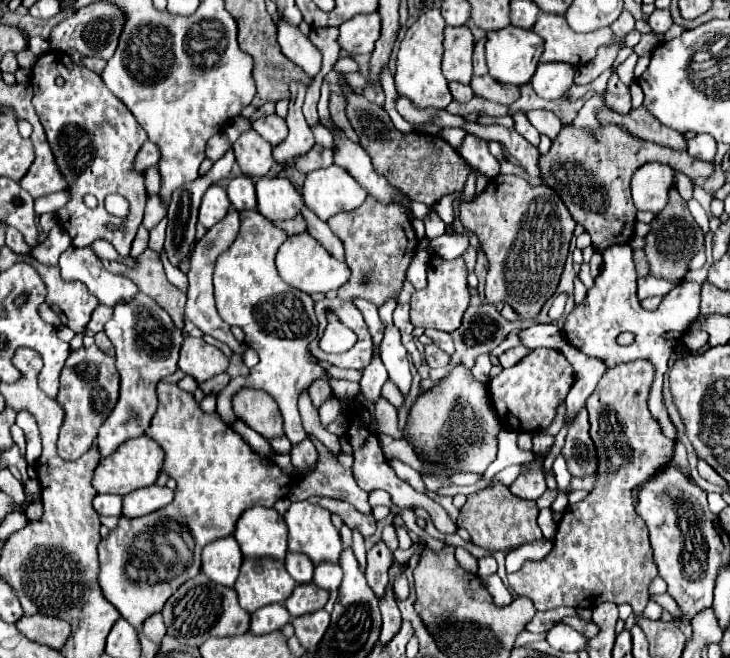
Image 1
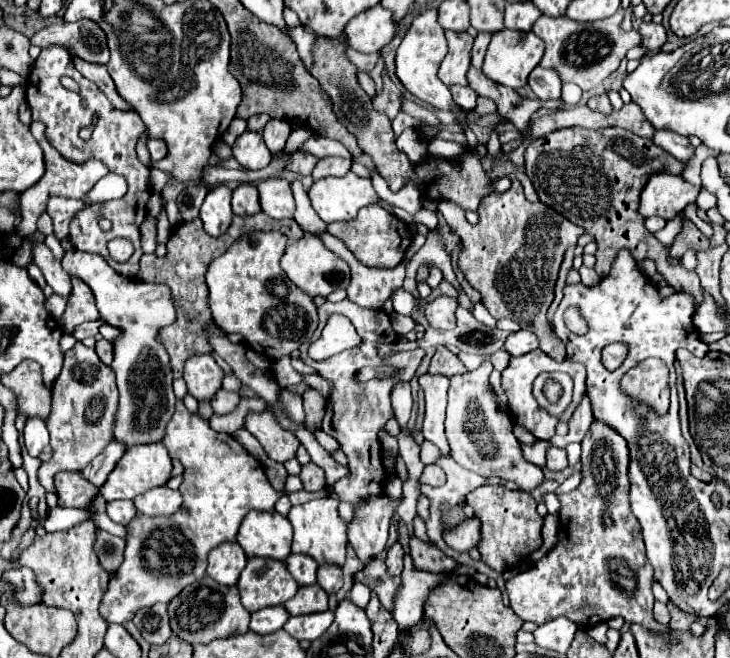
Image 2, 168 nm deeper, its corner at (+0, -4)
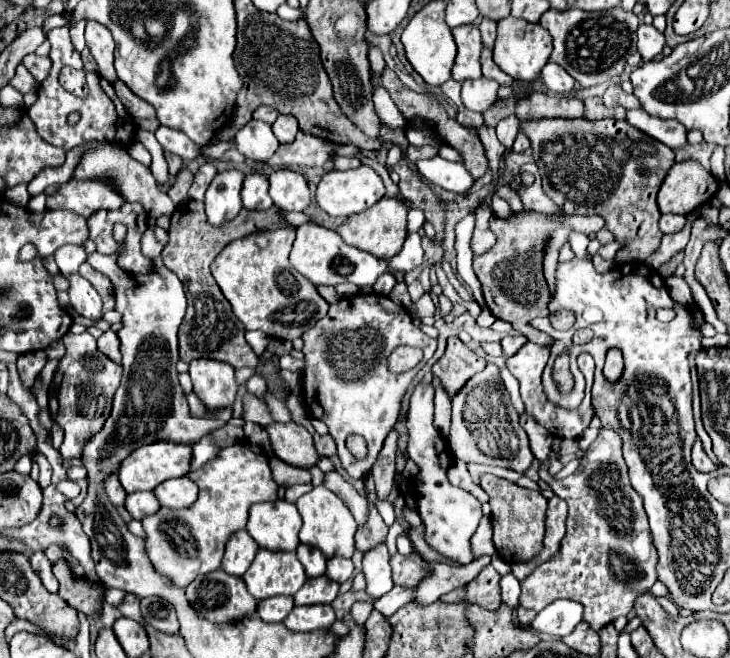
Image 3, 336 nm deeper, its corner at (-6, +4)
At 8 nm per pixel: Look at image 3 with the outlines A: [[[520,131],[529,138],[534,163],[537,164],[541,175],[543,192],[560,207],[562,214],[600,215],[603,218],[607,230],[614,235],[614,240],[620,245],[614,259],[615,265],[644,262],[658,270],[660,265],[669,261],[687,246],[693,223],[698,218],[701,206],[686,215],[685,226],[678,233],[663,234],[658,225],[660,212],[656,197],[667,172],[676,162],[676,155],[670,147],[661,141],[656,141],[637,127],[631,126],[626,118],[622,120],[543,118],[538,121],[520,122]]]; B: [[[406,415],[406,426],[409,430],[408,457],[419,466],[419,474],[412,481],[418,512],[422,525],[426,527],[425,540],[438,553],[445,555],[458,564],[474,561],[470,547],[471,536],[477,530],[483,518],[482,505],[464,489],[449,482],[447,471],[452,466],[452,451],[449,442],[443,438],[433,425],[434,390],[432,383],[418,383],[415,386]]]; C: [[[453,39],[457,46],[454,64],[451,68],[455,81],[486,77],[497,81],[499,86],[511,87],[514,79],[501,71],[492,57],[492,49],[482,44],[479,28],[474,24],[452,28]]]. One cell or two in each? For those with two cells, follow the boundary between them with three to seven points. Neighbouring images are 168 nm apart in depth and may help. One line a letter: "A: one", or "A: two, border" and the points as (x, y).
A: two, border (663, 234), (658, 247), (643, 261)
B: one
C: two, border (484, 47), (479, 56), (482, 75)

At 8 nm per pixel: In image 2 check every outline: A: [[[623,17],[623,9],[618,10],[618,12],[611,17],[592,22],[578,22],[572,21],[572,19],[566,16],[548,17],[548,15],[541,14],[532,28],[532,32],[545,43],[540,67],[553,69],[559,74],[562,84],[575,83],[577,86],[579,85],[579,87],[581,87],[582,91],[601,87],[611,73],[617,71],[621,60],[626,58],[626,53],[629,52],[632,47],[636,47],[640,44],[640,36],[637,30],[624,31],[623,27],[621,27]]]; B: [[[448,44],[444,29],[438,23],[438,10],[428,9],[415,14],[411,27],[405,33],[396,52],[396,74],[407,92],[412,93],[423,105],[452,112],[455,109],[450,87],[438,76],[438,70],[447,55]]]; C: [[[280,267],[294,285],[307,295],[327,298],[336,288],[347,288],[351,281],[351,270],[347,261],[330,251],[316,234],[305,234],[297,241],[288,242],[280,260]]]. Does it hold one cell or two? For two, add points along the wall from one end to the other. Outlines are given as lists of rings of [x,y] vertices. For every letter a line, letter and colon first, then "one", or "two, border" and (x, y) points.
A: one
B: one
C: one

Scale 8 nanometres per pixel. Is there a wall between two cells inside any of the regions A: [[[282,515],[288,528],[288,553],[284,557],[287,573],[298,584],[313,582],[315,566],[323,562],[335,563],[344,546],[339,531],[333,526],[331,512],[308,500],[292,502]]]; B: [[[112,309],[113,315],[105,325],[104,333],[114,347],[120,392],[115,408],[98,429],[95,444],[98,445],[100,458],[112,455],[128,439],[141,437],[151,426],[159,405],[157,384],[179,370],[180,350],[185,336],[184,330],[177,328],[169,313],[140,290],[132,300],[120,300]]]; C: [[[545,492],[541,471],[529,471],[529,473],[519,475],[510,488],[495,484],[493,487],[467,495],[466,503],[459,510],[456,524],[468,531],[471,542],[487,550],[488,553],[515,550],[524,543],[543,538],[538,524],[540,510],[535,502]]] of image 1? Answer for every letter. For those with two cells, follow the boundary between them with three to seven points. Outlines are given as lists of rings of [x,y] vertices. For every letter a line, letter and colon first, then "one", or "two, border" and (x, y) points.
A: two, border (288, 552), (302, 552), (315, 565)
B: one
C: two, border (510, 488), (520, 498), (526, 498), (534, 502)

